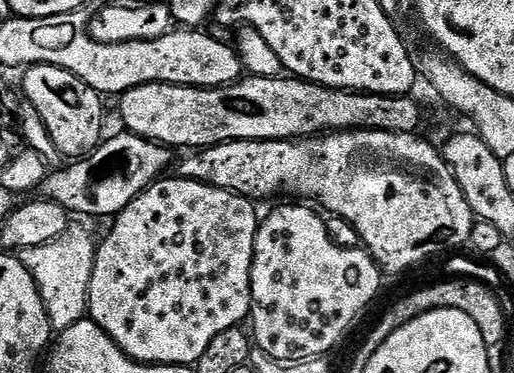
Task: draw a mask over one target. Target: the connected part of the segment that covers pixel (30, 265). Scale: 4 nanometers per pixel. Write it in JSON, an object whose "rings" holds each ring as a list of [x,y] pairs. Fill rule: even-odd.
{"rings":[[[75,227],[68,228],[54,241],[21,250],[20,259],[38,284],[38,290],[44,299],[44,307],[50,316],[51,330],[67,329],[87,316],[95,252],[96,241],[90,238],[89,231]]]}

